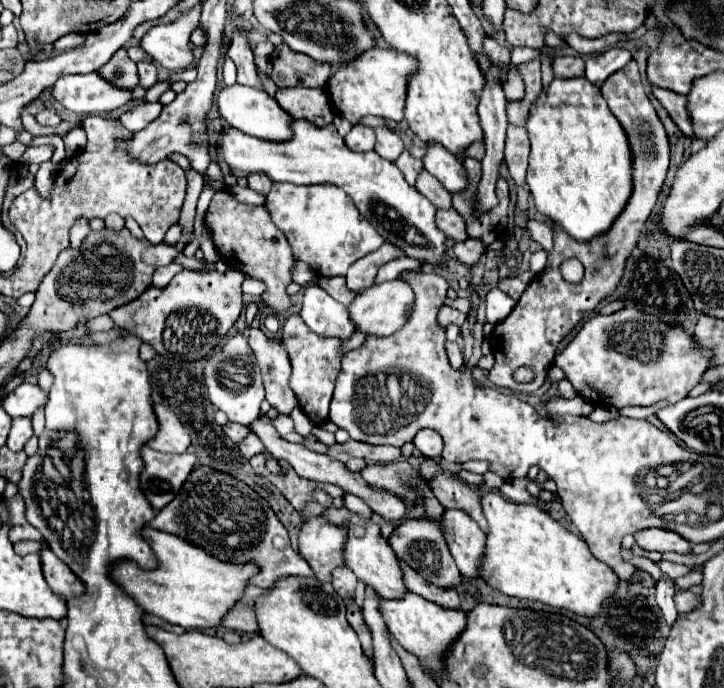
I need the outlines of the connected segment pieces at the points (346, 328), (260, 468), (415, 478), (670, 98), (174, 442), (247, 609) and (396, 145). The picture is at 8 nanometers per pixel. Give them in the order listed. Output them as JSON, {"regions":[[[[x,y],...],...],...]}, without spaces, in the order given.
{"regions":[[[[317,284],[305,288],[301,318],[313,332],[321,336],[347,340],[357,330],[355,324],[351,324],[347,308],[343,308]]],[[[255,454],[255,456],[253,456],[249,462],[251,462],[251,466],[253,466],[253,470],[255,470],[257,474],[261,474],[261,476],[269,478],[269,472],[267,472],[267,468],[265,468],[267,454]]],[[[395,460],[391,464],[369,464],[361,470],[361,476],[369,486],[387,490],[399,496],[403,502],[419,506],[425,516],[435,518],[445,510],[421,474],[403,460]]],[[[653,86],[653,96],[661,102],[661,106],[669,112],[671,120],[675,122],[675,126],[691,138],[693,130],[691,130],[691,122],[689,122],[689,114],[685,110],[685,104],[687,104],[687,98],[681,96],[681,94],[675,94],[671,90],[663,90],[663,88],[657,88]]],[[[155,404],[153,410],[155,410],[157,422],[159,422],[159,430],[157,430],[155,438],[151,438],[151,442],[147,442],[147,446],[153,450],[159,450],[159,452],[169,452],[169,454],[185,452],[187,446],[191,444],[191,438],[185,432],[181,420],[169,408],[165,408],[161,404]]],[[[247,586],[243,592],[243,598],[223,616],[221,626],[229,630],[239,630],[239,632],[255,632],[257,630],[257,620],[253,612],[255,598],[261,596],[265,590],[259,590],[257,586]]],[[[377,128],[375,130],[377,134],[377,144],[375,144],[375,152],[389,160],[389,162],[395,162],[395,158],[399,158],[399,154],[405,150],[405,144],[401,140],[401,136],[389,128]]]]}

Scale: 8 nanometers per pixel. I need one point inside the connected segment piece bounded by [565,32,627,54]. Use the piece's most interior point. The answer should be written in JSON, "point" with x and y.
{"point":[583,45]}

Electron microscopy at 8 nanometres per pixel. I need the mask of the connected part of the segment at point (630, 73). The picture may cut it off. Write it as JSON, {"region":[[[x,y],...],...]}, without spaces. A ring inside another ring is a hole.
{"region":[[[631,60],[623,70],[611,74],[611,78],[603,82],[601,94],[629,136],[633,166],[635,166],[633,196],[629,198],[623,214],[617,218],[613,228],[605,236],[593,238],[591,242],[575,242],[573,238],[567,238],[567,234],[563,234],[561,228],[553,226],[555,246],[553,252],[549,252],[547,256],[547,268],[533,278],[533,282],[525,288],[523,296],[515,304],[513,312],[503,322],[495,324],[489,336],[491,350],[495,356],[495,366],[489,370],[489,380],[495,386],[511,388],[515,392],[533,392],[545,382],[545,372],[553,364],[555,350],[559,350],[559,344],[565,338],[565,334],[569,334],[591,310],[595,310],[597,304],[603,298],[607,298],[619,284],[623,276],[625,260],[635,248],[639,232],[657,204],[657,196],[669,168],[669,142],[667,142],[665,128],[661,126],[655,108],[651,106],[643,90],[637,62]],[[567,258],[579,258],[585,266],[585,276],[579,284],[567,284],[561,278],[559,266]],[[521,366],[533,370],[535,374],[533,382],[523,384],[513,378],[513,372]]]}

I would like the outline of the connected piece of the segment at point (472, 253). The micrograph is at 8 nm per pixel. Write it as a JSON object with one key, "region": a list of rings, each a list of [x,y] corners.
{"region":[[[467,238],[467,242],[459,242],[455,244],[453,248],[453,254],[459,262],[463,264],[475,264],[479,260],[479,256],[483,254],[483,244],[479,240],[473,240],[473,238]]]}

